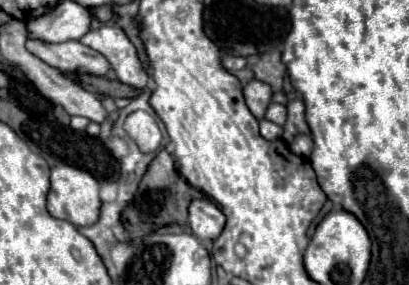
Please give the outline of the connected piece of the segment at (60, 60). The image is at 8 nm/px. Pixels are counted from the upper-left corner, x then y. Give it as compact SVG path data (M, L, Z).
M27 41L27 49L35 57L45 61L47 65L61 69L61 71L85 73L85 75L97 75L97 77L105 77L105 73L109 71L107 59L79 41L55 43L55 45Z

